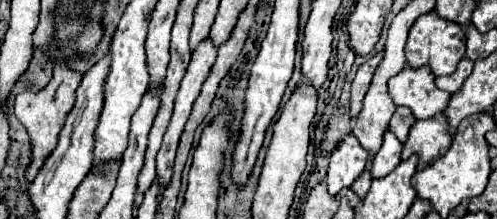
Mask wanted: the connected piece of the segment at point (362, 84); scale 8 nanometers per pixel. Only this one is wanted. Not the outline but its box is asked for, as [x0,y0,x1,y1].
[351,52,383,118]

